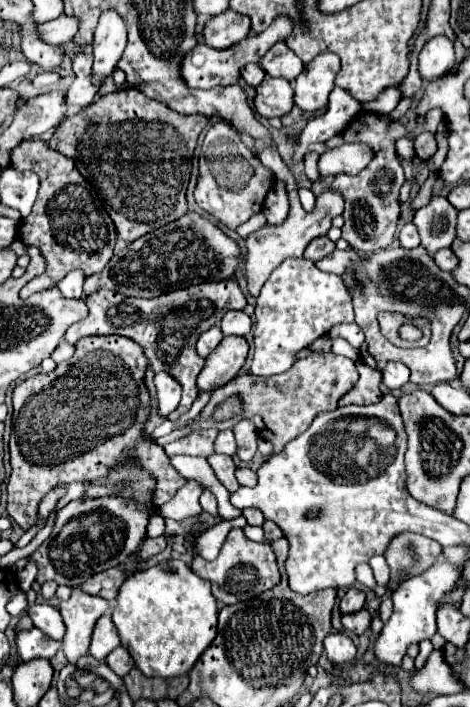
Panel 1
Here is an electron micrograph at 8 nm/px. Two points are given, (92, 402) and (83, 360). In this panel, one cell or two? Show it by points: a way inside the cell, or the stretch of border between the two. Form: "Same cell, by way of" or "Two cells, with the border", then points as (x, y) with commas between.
Same cell, by way of (89, 381)

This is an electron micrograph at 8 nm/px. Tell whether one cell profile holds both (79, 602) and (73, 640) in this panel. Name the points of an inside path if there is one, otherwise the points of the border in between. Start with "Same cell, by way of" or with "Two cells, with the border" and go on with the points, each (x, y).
Same cell, by way of (79, 621)

